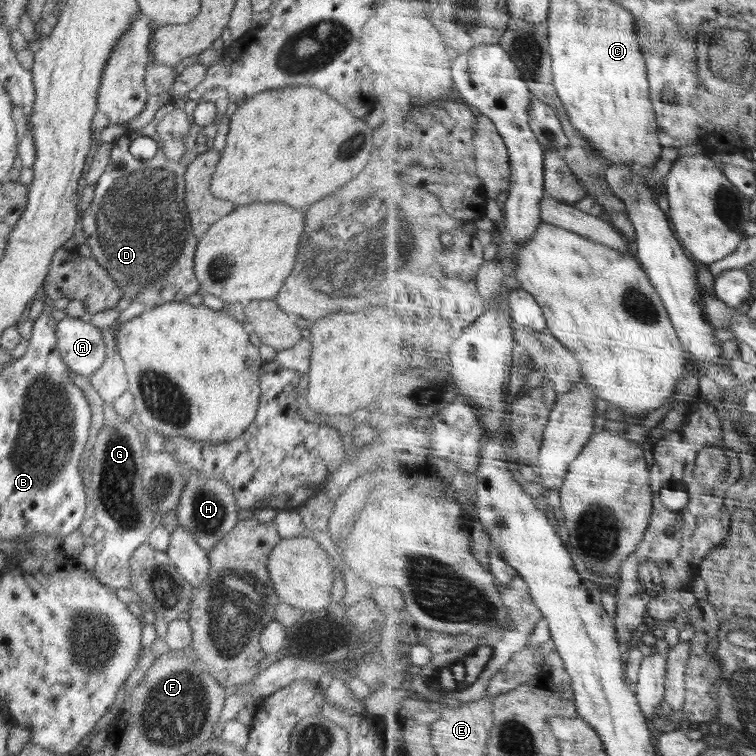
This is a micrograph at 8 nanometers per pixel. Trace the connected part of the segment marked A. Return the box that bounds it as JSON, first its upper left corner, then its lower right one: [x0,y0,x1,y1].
[56,315,105,377]

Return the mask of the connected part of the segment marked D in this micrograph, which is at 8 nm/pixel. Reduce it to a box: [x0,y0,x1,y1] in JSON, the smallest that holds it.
[80,87,229,308]

